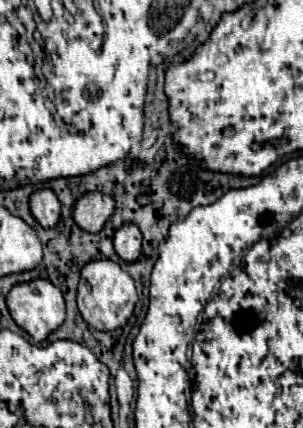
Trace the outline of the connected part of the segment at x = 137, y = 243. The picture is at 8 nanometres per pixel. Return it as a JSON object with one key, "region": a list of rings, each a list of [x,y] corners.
{"region":[[[126,224],[114,234],[114,250],[124,262],[136,262],[142,254],[142,232],[134,224]]]}

